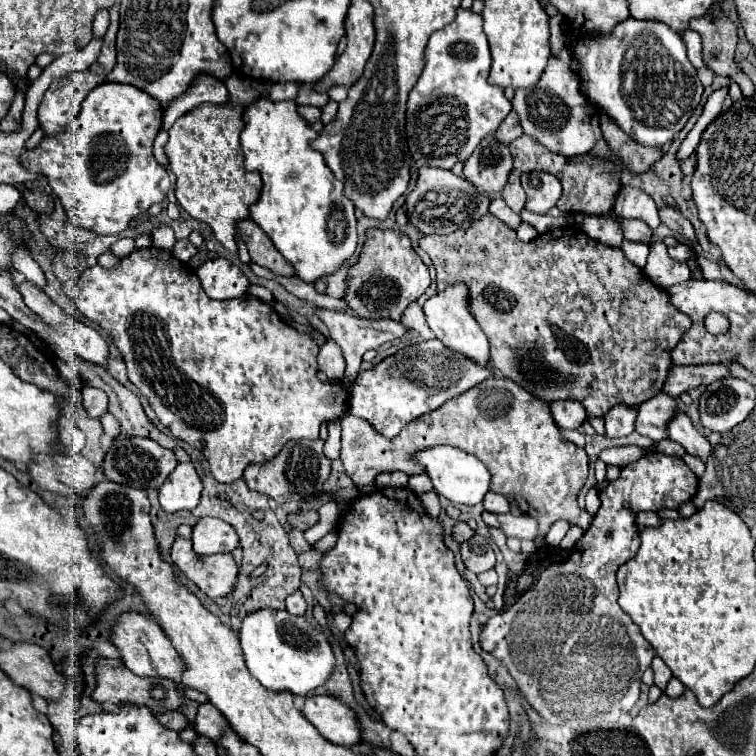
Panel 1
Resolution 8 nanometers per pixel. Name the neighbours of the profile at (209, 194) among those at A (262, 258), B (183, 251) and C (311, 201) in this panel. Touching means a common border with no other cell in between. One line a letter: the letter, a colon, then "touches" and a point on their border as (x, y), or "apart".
A: touches (239, 224)
B: apart
C: touches (243, 164)

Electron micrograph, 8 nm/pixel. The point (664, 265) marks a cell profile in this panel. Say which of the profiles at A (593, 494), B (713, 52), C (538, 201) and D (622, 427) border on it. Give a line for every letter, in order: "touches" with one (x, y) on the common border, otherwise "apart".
A: apart
B: apart
C: apart
D: apart

